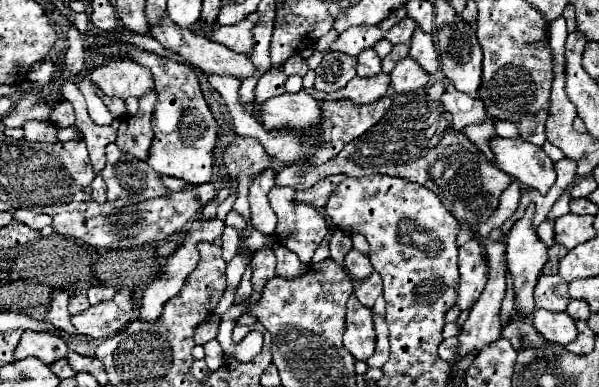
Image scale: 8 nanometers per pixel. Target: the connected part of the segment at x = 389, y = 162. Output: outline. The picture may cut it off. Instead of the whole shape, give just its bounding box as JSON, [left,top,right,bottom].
[274,90,512,232]

